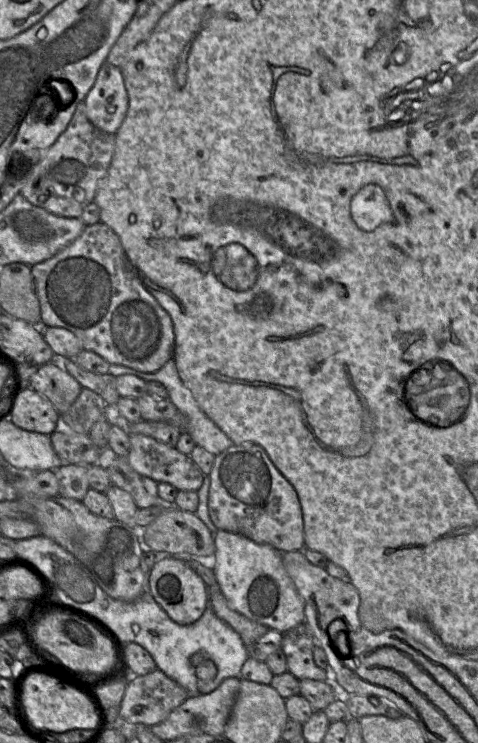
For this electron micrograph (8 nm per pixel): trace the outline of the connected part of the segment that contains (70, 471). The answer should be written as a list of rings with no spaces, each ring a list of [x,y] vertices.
[[[63,463],[57,468],[55,473],[60,484],[59,495],[82,501],[90,489],[88,466]]]

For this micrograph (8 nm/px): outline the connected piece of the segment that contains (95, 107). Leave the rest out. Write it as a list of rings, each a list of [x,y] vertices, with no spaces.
[[[105,61],[84,99],[89,121],[100,131],[116,134],[128,111],[128,94],[119,67]]]

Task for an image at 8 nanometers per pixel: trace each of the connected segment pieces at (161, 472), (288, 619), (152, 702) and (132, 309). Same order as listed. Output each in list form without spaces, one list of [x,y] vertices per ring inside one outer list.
[[[130,434],[130,451],[126,457],[131,467],[139,474],[157,483],[167,482],[178,491],[198,491],[202,486],[205,475],[197,467],[189,455],[185,455],[154,438],[142,434]]]
[[[218,529],[211,565],[219,588],[233,610],[280,633],[305,622],[304,601],[284,567],[282,553],[273,546]]]
[[[158,668],[143,676],[129,674],[119,715],[127,722],[152,727],[166,720],[187,698],[188,692]]]
[[[98,222],[96,224],[85,226],[81,235],[72,243],[59,251],[53,257],[35,264],[31,267],[34,278],[36,295],[40,302],[41,319],[40,324],[44,327],[62,327],[73,332],[81,341],[84,350],[94,351],[109,364],[123,365],[134,370],[152,373],[160,370],[170,359],[173,359],[175,349],[174,326],[170,315],[163,309],[153,295],[146,289],[134,268],[130,264],[125,254],[122,243],[118,235],[106,224]]]

